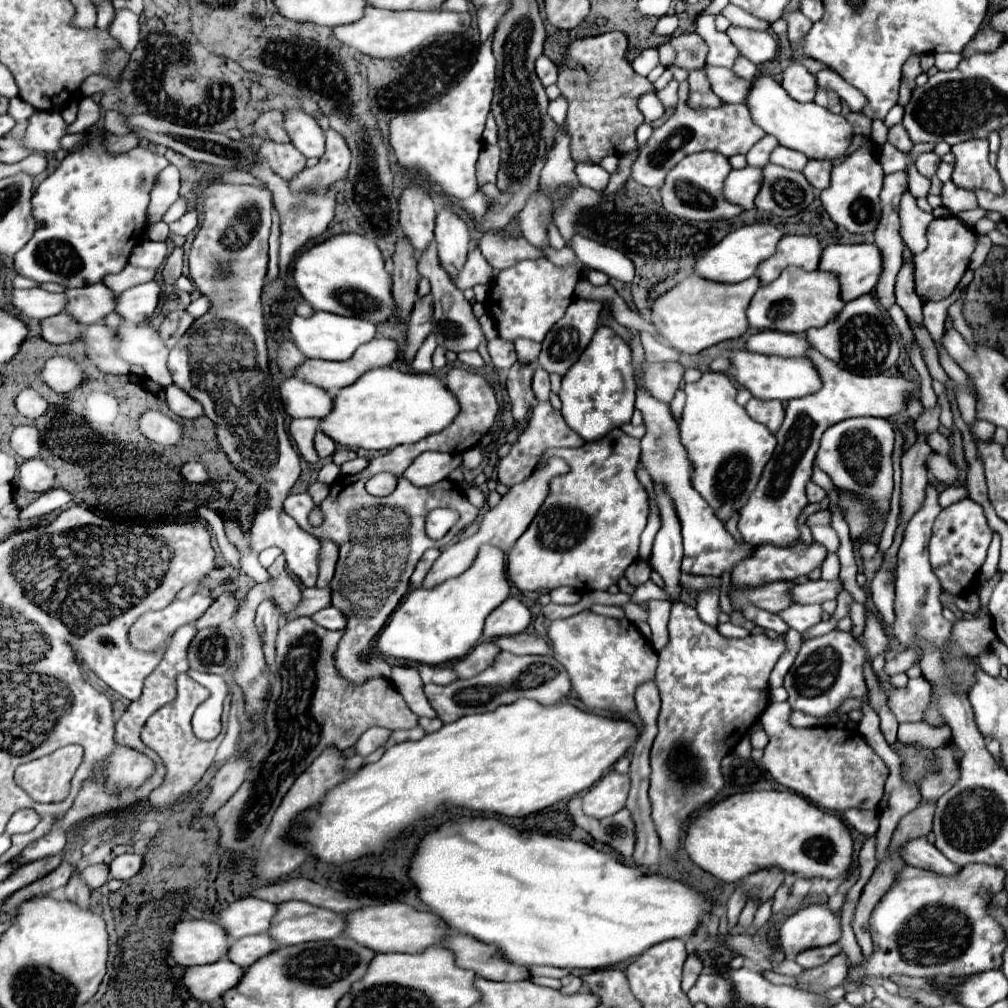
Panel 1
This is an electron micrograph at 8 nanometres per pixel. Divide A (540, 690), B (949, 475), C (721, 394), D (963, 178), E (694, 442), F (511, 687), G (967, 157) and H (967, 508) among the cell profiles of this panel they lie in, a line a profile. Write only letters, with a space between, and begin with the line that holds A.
A F
B
C E
D G
H

